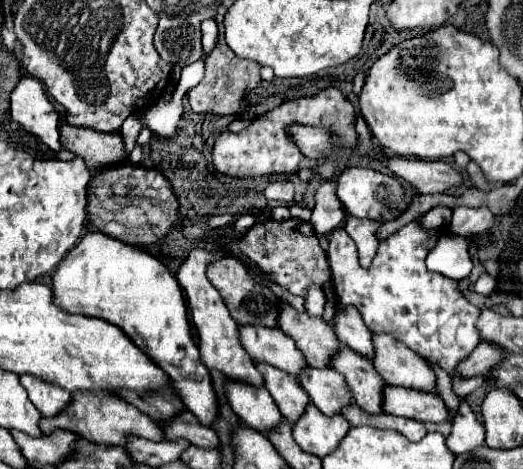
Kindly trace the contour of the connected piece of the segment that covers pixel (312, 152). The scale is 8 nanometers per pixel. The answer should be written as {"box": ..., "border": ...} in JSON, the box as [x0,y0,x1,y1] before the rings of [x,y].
{"box":[288,126,332,160],"border":[[[292,126],[288,132],[294,136],[294,140],[304,156],[318,160],[318,158],[324,158],[330,154],[332,140],[330,140],[328,132],[322,132],[318,128],[308,128],[308,126]]]}

